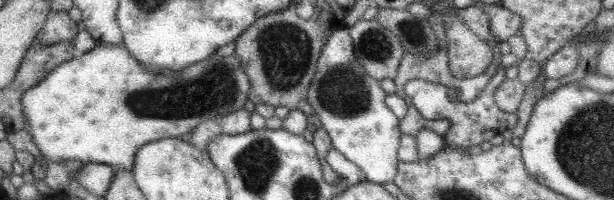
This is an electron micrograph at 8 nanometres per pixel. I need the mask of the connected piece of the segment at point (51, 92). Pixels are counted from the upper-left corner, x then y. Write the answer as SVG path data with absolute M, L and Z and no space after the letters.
M102 44L98 47L92 48L83 54L75 54L72 59L58 64L54 67L42 81L38 82L38 85L26 89L20 97L20 106L22 106L22 114L24 115L24 122L26 122L26 130L31 135L32 141L36 144L40 153L49 159L50 161L62 162L68 159L79 159L80 161L99 163L104 165L113 166L116 169L121 168L131 171L134 153L138 151L138 147L142 147L144 143L150 143L150 141L156 141L158 139L166 139L166 137L180 137L184 133L188 133L193 130L205 119L210 119L216 115L222 115L230 112L230 110L236 110L243 107L244 100L247 99L248 89L250 82L248 76L242 70L242 64L238 57L234 56L234 53L222 57L211 57L198 61L195 64L190 64L177 72L168 72L160 74L152 74L152 72L146 72L140 63L136 63L134 58L128 53L123 44Z

